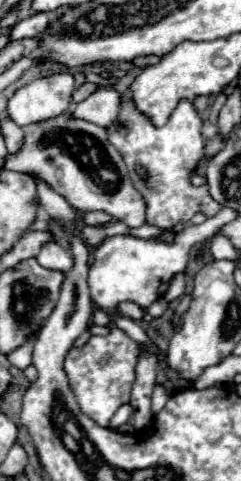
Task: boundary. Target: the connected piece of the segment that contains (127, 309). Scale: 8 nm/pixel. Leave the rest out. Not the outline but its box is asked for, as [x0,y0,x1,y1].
[116,302,144,320]

